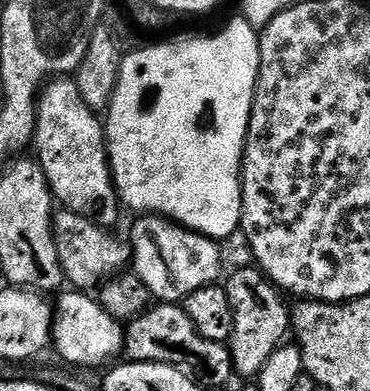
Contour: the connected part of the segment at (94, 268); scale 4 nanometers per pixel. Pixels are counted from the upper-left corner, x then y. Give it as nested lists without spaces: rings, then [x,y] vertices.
[[[67,208],[57,209],[54,213],[53,222],[54,243],[57,246],[57,258],[60,260],[63,277],[72,282],[78,290],[92,290],[99,281],[99,284],[108,277],[119,273],[125,265],[128,266],[133,259],[133,245],[112,233],[105,230],[95,219],[89,215],[79,214]]]

